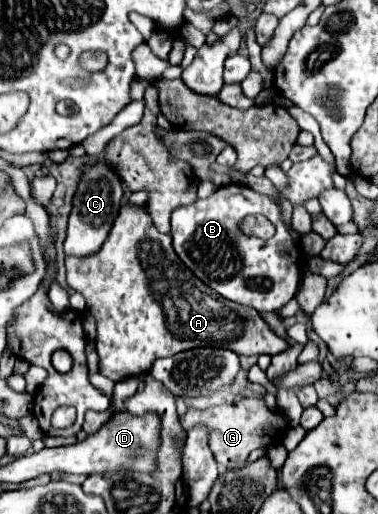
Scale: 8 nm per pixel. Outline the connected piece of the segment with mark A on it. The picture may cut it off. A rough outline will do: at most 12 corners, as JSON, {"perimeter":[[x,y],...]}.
{"perimeter":[[146,208],[66,256],[100,372],[200,346],[274,356],[256,310],[198,280]]}

